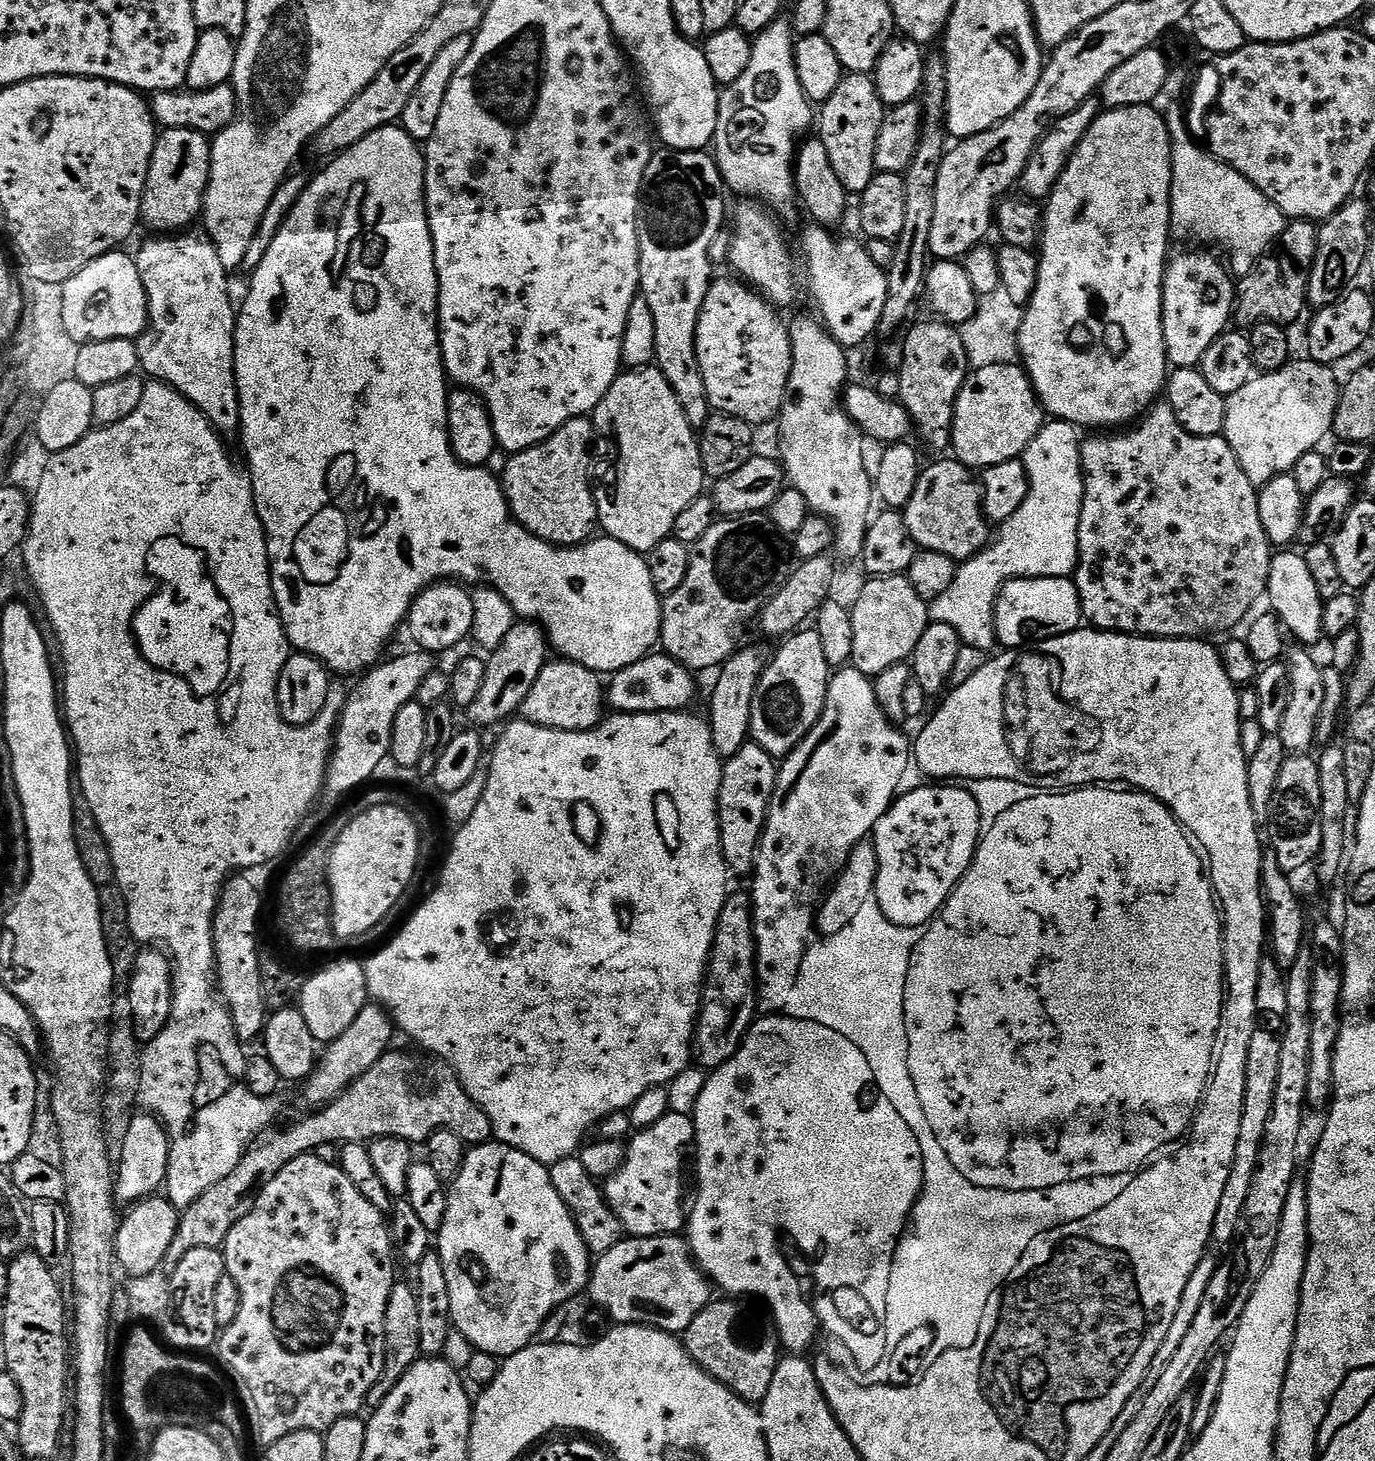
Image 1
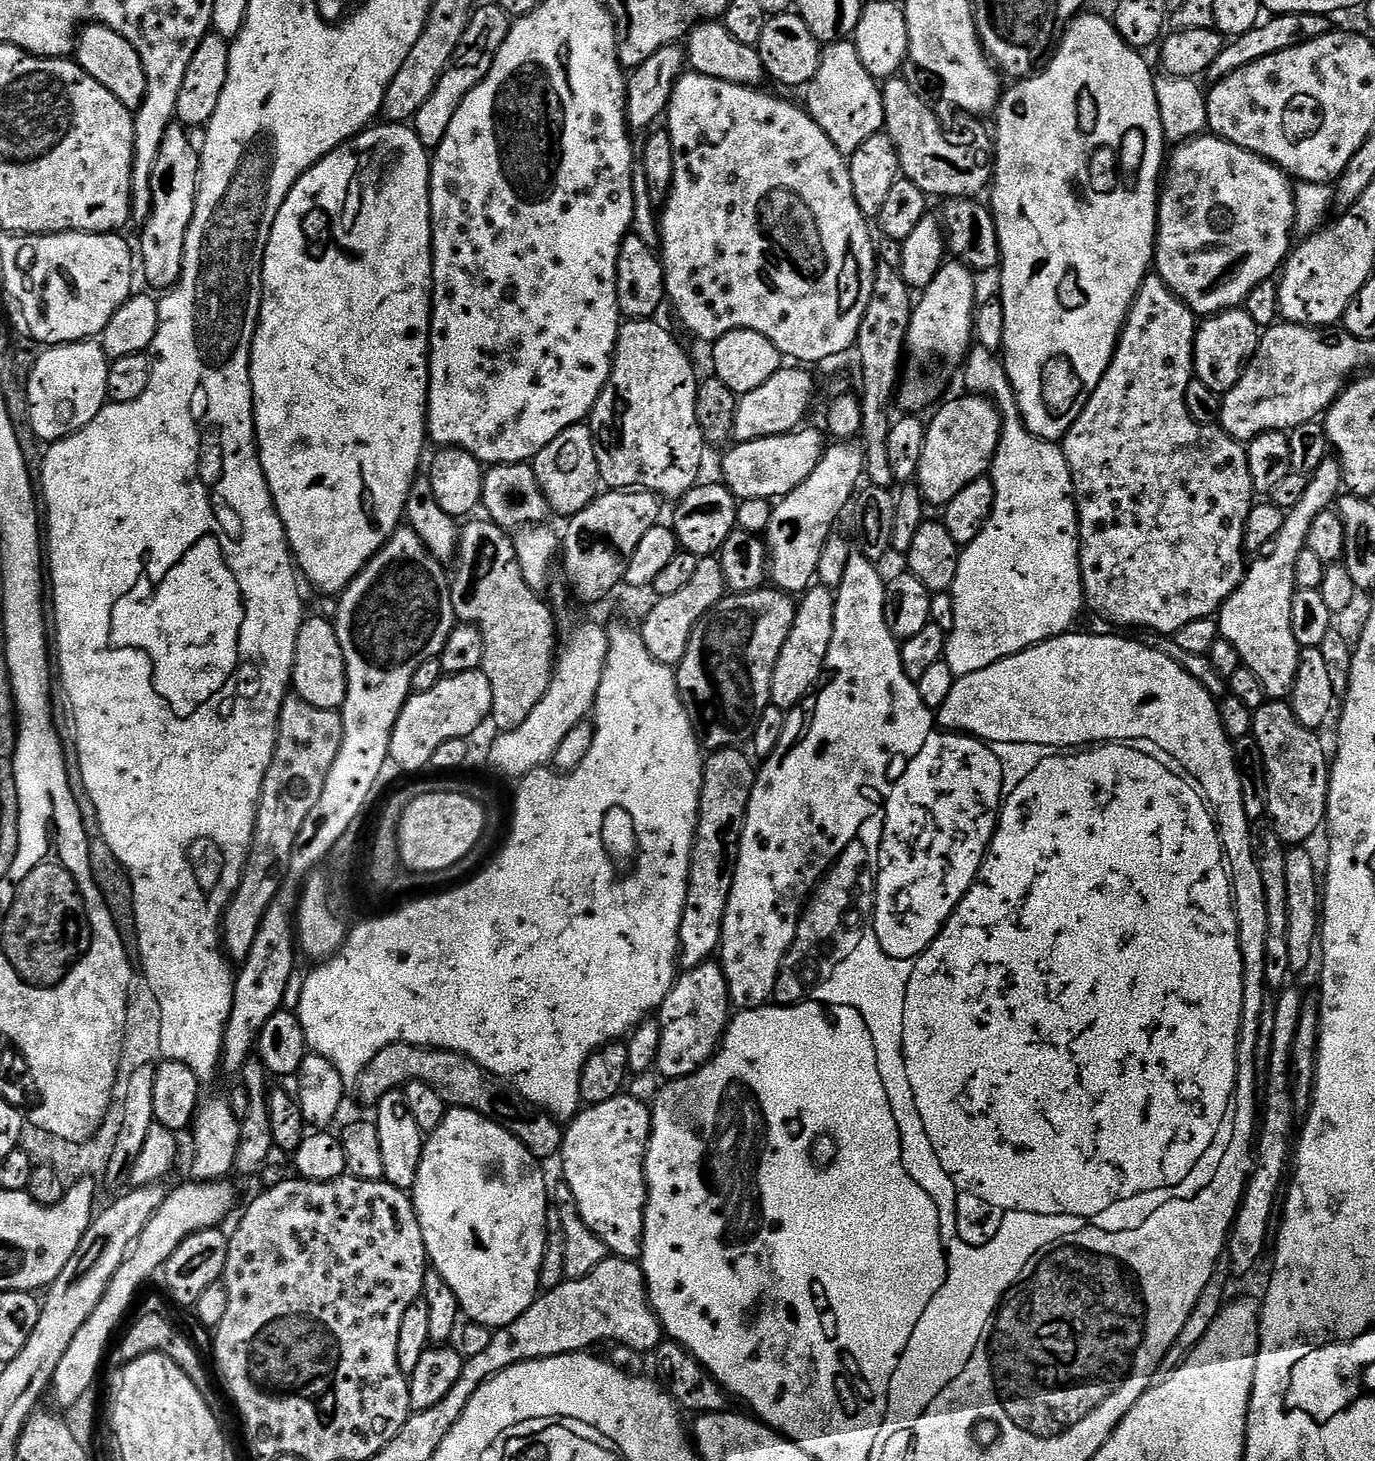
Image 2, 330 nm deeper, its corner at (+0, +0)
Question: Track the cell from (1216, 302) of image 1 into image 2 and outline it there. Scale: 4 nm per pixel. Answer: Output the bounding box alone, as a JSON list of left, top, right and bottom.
[1154,134,1294,318]

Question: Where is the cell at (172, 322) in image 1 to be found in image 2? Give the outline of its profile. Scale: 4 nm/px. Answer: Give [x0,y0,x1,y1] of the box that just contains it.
[138,122,200,290]

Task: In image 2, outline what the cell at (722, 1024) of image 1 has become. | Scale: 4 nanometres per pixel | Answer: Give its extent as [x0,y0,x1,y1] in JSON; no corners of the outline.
[655,962,730,1081]

